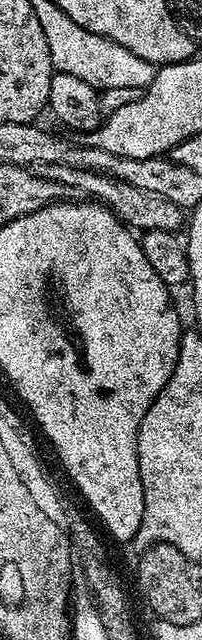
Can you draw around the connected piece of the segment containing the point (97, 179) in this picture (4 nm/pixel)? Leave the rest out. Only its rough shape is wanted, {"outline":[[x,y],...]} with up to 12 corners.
{"outline":[[39,165],[44,181],[71,185],[134,230],[173,233],[183,211],[162,197],[71,165]]}

